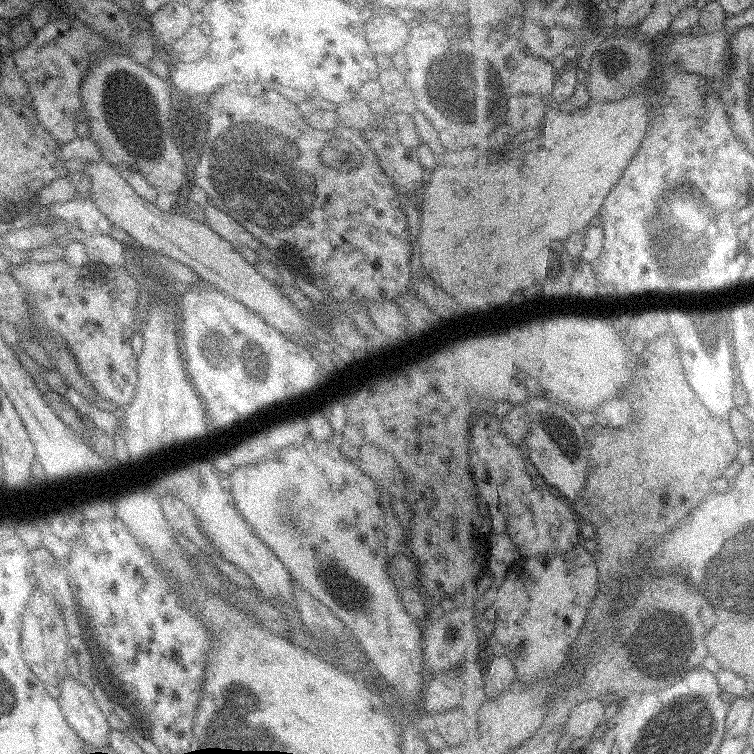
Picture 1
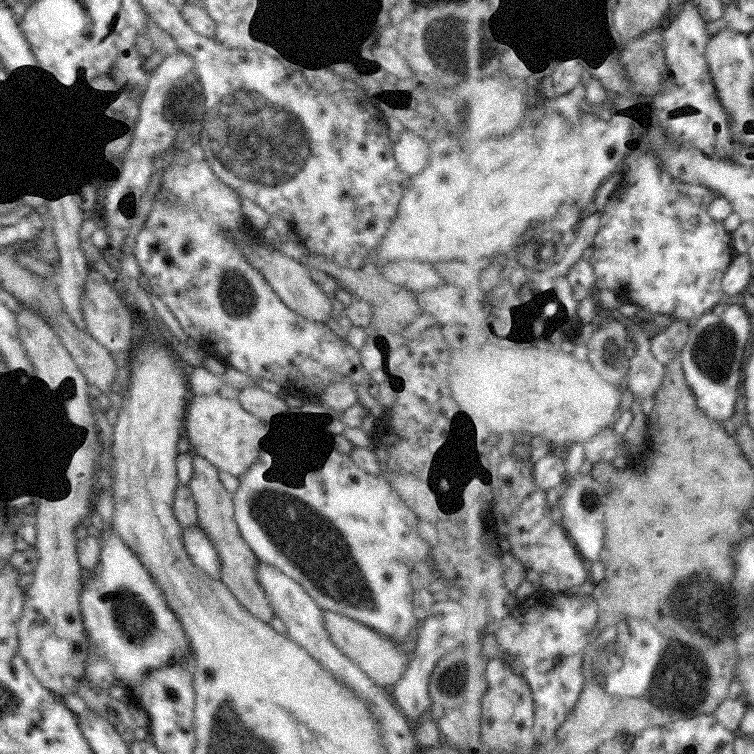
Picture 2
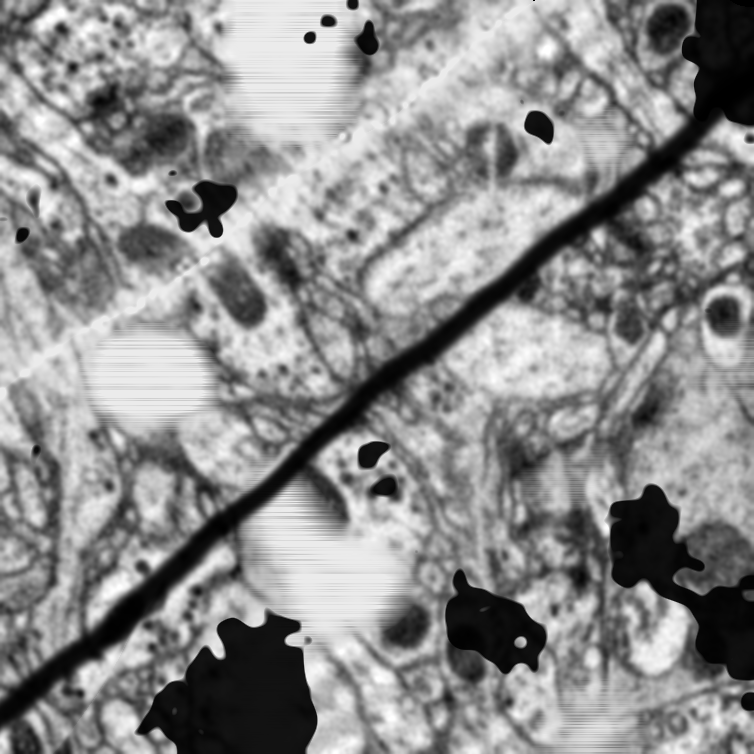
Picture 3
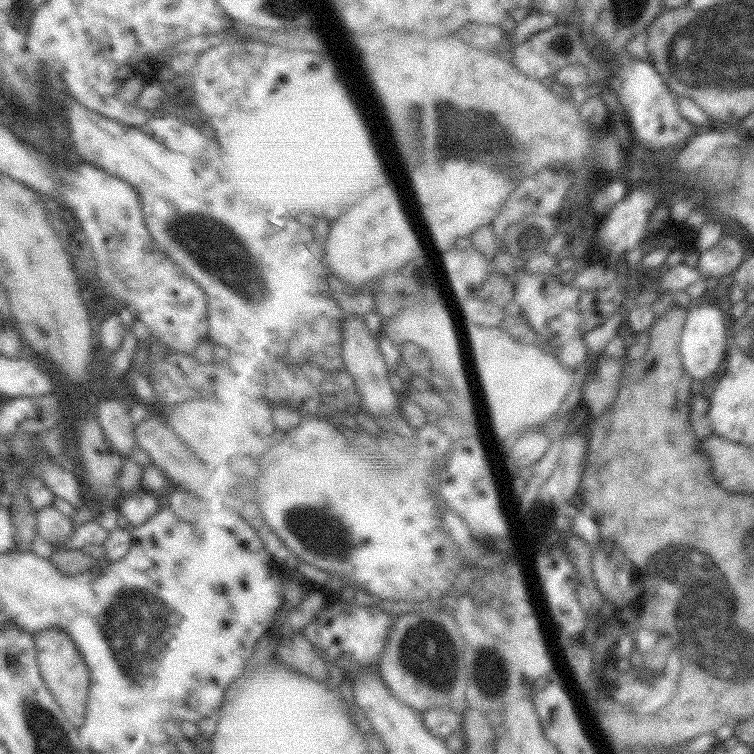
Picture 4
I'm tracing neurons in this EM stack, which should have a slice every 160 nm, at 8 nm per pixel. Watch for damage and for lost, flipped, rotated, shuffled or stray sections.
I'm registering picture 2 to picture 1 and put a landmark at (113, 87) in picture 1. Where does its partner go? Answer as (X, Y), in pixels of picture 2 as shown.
(110, 54)

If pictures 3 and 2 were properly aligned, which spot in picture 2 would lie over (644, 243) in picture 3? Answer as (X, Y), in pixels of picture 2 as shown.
(641, 282)

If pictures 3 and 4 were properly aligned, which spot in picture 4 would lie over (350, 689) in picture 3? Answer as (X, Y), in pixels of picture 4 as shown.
(376, 723)

